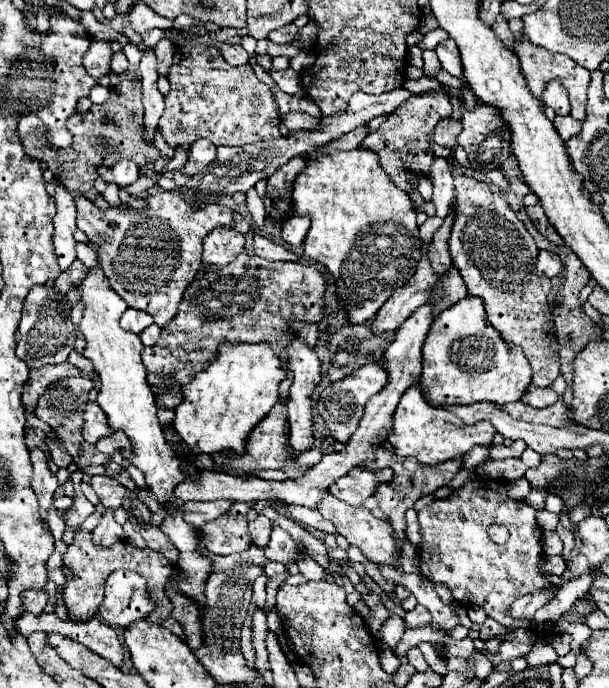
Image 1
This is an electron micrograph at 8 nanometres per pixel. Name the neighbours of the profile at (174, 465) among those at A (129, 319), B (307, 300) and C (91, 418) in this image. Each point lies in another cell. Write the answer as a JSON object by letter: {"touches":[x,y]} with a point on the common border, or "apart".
{"A":{"touches":[124,327]},"B":{"touches":[143,362]},"C":{"touches":[104,414]}}

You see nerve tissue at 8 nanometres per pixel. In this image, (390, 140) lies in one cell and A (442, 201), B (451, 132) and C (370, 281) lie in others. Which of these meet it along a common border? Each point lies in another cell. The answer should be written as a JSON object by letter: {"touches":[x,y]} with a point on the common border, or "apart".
{"A":{"touches":[430,165]},"B":{"touches":[438,123]},"C":{"touches":[383,169]}}

